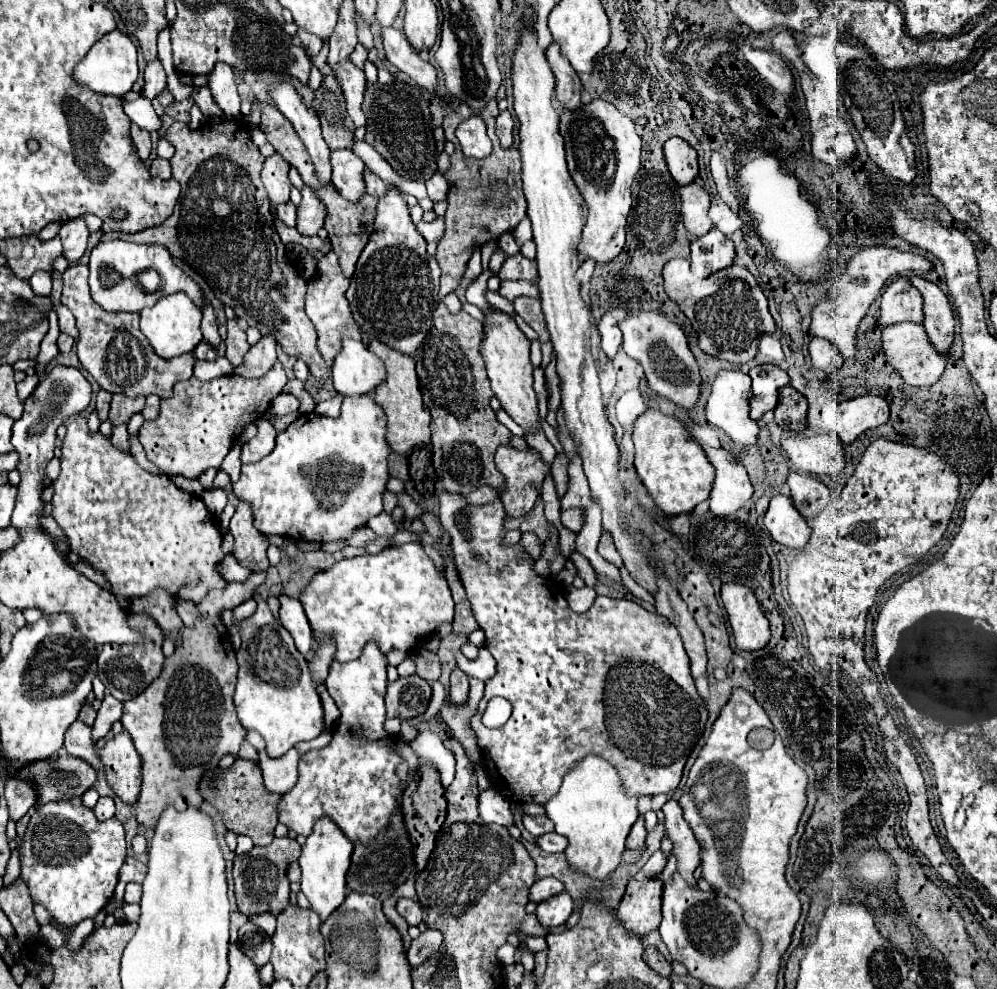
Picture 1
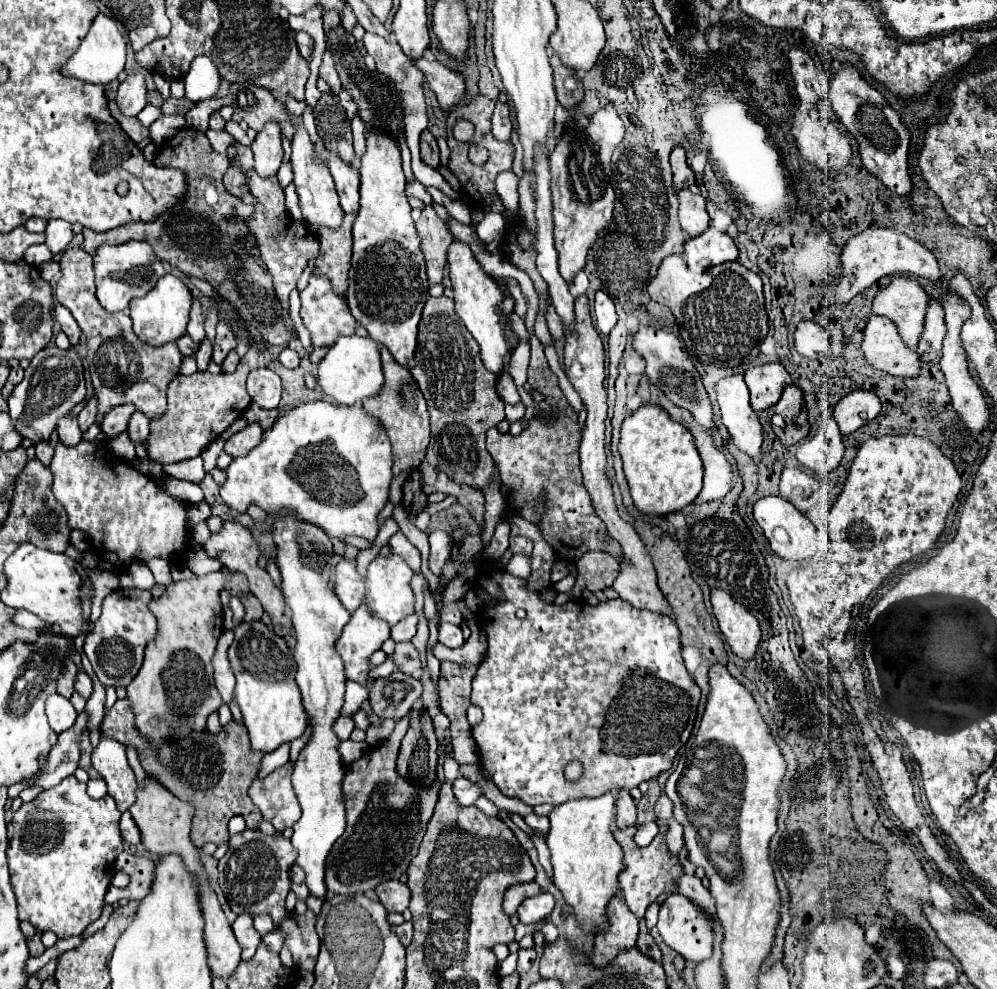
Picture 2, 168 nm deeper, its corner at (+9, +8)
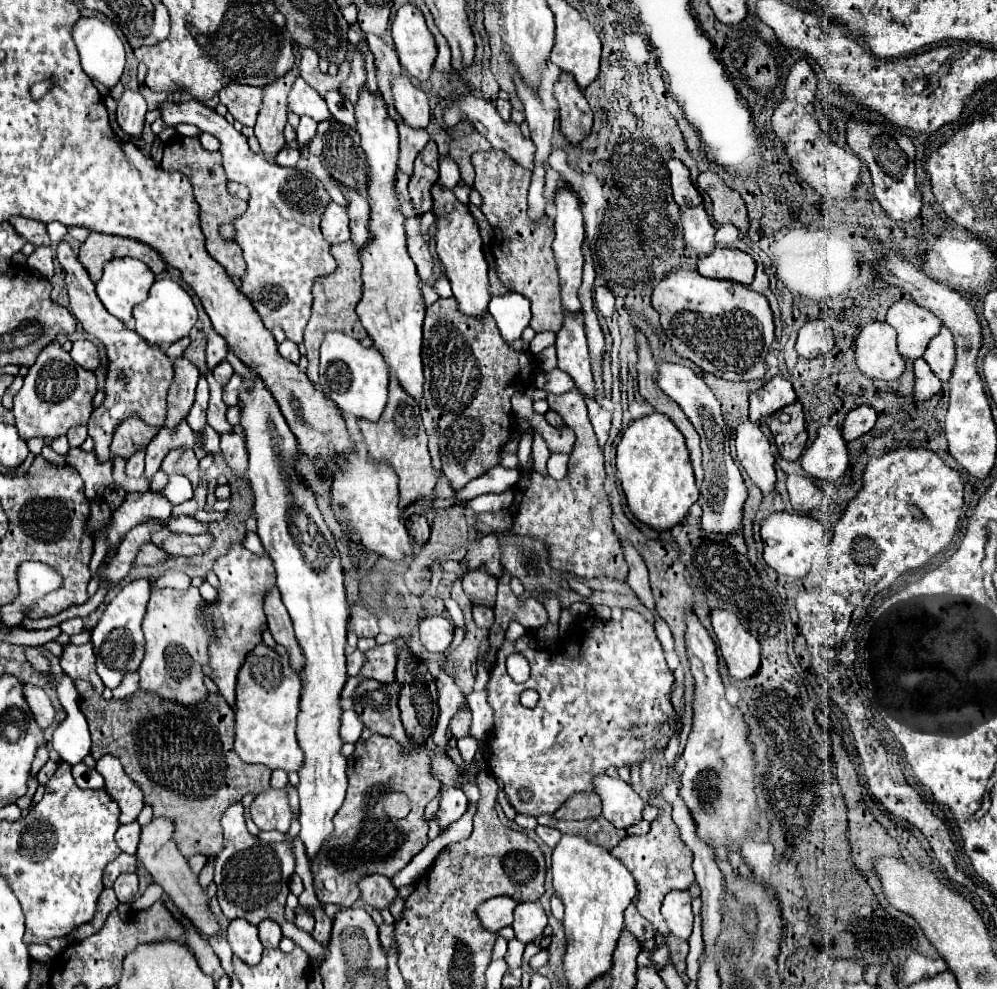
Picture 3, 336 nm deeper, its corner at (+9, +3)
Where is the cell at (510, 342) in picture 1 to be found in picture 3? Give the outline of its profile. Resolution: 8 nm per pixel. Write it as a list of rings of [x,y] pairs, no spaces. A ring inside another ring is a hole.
[[[434,185],[432,197],[434,197],[432,213],[438,219],[436,253],[442,261],[444,275],[448,277],[452,285],[452,293],[454,293],[454,299],[458,301],[458,309],[460,313],[468,317],[486,319],[488,303],[490,303],[490,281],[488,281],[488,263],[482,255],[482,239],[480,239],[476,221],[468,213],[468,207],[462,205],[450,189],[438,189],[438,185]]]

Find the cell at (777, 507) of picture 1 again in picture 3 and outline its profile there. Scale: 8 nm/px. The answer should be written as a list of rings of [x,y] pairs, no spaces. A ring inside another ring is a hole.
[[[778,511],[764,517],[760,527],[760,537],[764,541],[764,561],[780,575],[788,577],[804,577],[810,571],[816,551],[828,541],[820,521],[808,515],[786,513],[786,511]]]

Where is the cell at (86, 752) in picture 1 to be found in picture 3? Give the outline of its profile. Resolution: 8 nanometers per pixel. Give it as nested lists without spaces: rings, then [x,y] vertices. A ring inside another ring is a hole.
[[[26,685],[24,687],[24,695],[28,697],[28,705],[36,717],[36,723],[46,729],[52,727],[56,721],[56,709],[50,701],[50,697],[46,695],[46,691],[42,687],[34,687],[34,685]]]

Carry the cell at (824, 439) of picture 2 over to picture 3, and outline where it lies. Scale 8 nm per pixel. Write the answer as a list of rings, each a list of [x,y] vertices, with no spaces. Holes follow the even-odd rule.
[[[828,423],[822,425],[816,441],[802,453],[800,463],[802,469],[812,477],[826,481],[838,479],[848,465],[848,449],[840,429]]]

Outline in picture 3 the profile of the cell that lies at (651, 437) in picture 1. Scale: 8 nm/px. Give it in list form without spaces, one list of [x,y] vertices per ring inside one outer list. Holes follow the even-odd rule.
[[[650,413],[628,425],[616,447],[616,469],[630,511],[656,531],[672,529],[680,523],[700,495],[684,437],[662,413]]]

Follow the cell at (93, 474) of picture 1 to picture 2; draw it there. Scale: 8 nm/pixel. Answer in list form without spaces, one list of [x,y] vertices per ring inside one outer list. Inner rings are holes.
[[[84,440],[78,446],[58,442],[50,470],[54,474],[52,492],[64,504],[70,528],[80,528],[92,536],[102,558],[116,568],[152,556],[180,558],[186,542],[186,504],[158,488],[152,478],[136,472],[104,446]]]

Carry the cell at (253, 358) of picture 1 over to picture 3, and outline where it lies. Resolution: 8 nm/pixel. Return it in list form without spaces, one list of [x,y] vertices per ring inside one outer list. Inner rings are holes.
[[[222,361],[220,365],[216,365],[216,367],[212,369],[212,375],[214,375],[214,379],[216,379],[220,385],[226,385],[226,383],[230,381],[232,373],[234,373],[234,369],[232,369],[232,365],[230,365],[228,361]]]

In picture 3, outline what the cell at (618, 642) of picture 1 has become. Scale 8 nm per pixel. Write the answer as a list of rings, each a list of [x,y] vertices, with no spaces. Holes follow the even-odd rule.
[[[626,609],[622,621],[598,621],[596,617],[586,617],[576,625],[572,637],[578,649],[540,649],[532,647],[532,639],[522,635],[514,643],[504,639],[496,653],[496,665],[490,671],[488,681],[488,705],[494,711],[494,727],[486,737],[486,767],[494,779],[502,781],[502,789],[508,803],[516,813],[538,817],[542,813],[552,815],[558,811],[572,793],[594,791],[594,777],[604,775],[608,767],[628,767],[642,765],[656,753],[666,751],[672,737],[680,731],[680,713],[676,713],[670,697],[674,685],[674,673],[670,671],[664,655],[664,647],[658,641],[654,623],[646,621],[638,611]],[[590,631],[600,631],[600,637],[590,643]],[[510,653],[522,653],[532,667],[532,675],[526,683],[516,683],[506,671],[506,657]],[[526,689],[536,689],[540,701],[534,709],[520,705],[520,693]],[[528,787],[532,799],[528,803],[518,799],[518,789]]]

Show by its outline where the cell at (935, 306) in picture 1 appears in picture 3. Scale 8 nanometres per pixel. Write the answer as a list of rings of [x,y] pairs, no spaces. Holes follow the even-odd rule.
[[[942,325],[940,333],[928,343],[924,361],[940,377],[940,381],[948,381],[954,367],[954,341],[948,327]]]

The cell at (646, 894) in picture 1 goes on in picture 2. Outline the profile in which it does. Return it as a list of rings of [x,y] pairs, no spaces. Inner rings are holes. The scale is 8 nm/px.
[[[614,898],[608,904],[610,930],[600,932],[594,940],[594,952],[590,956],[590,964],[596,968],[608,966],[622,950],[636,948],[638,940],[638,918],[628,912],[628,906],[622,898]]]

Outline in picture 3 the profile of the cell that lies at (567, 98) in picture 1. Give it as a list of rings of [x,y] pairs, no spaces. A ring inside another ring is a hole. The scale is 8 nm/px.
[[[560,73],[554,83],[554,97],[560,105],[560,131],[572,145],[580,143],[590,135],[592,109],[570,73]]]

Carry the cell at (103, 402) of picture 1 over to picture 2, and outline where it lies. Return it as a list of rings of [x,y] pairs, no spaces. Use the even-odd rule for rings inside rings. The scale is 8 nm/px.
[[[96,398],[88,400],[88,406],[78,414],[78,426],[82,432],[86,432],[96,422]]]

